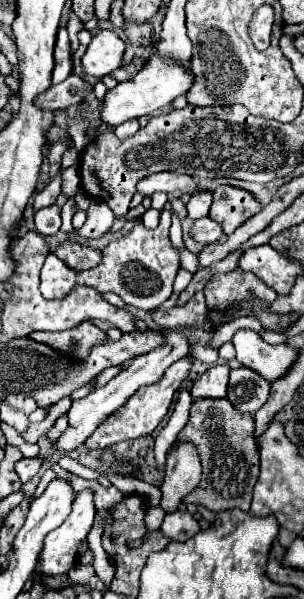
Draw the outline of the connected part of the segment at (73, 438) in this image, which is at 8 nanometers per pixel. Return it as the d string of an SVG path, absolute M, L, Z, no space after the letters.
M180 332L166 334L166 344L164 344L162 348L156 348L156 350L152 350L152 352L148 352L148 354L142 354L142 356L134 358L134 360L130 362L130 366L124 368L124 370L122 370L116 378L112 378L106 386L100 386L100 388L96 388L94 392L90 392L86 398L76 400L76 402L72 404L72 408L68 410L68 414L66 414L66 416L68 416L68 428L66 428L64 434L56 440L54 450L56 450L56 452L76 450L76 448L90 436L90 432L94 432L94 426L98 426L106 416L110 416L110 412L118 410L118 408L132 396L132 392L136 392L140 386L148 386L148 384L158 382L160 376L164 374L164 370L166 370L172 362L184 358L184 356L188 354L188 342L190 342L190 340L188 340L186 334L180 334Z

